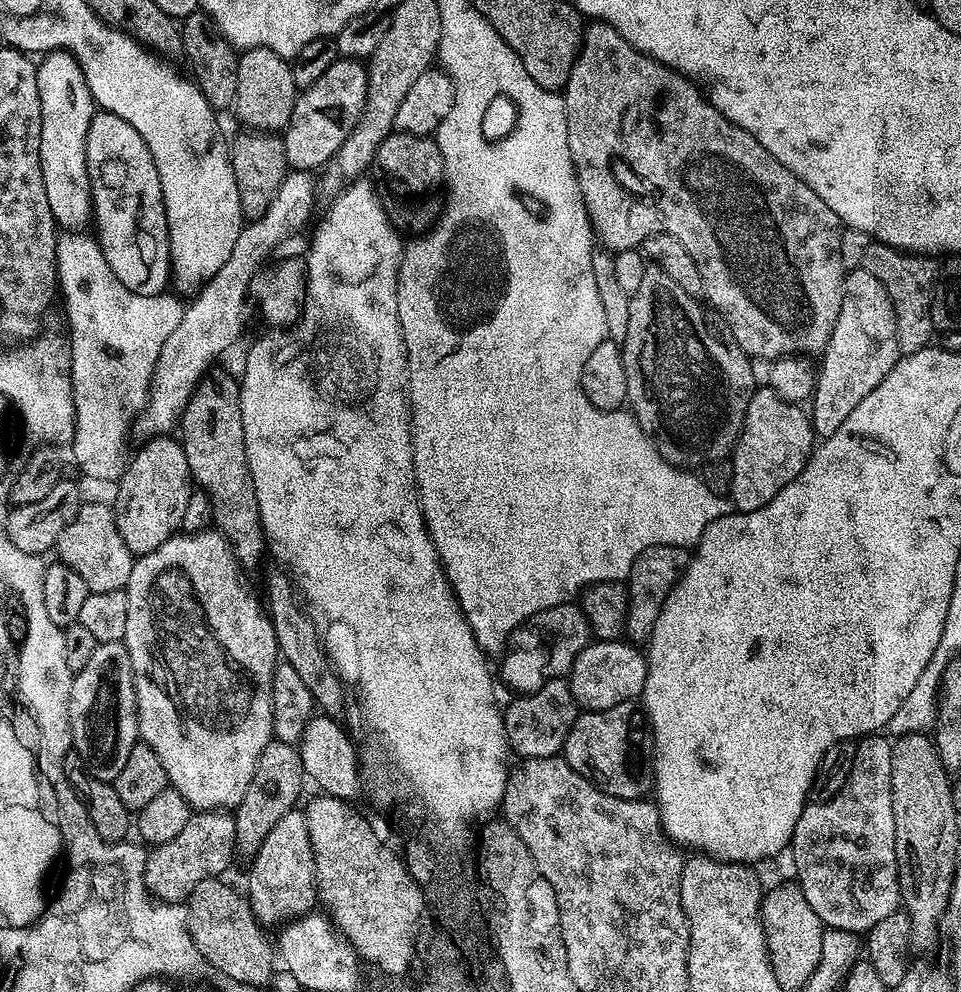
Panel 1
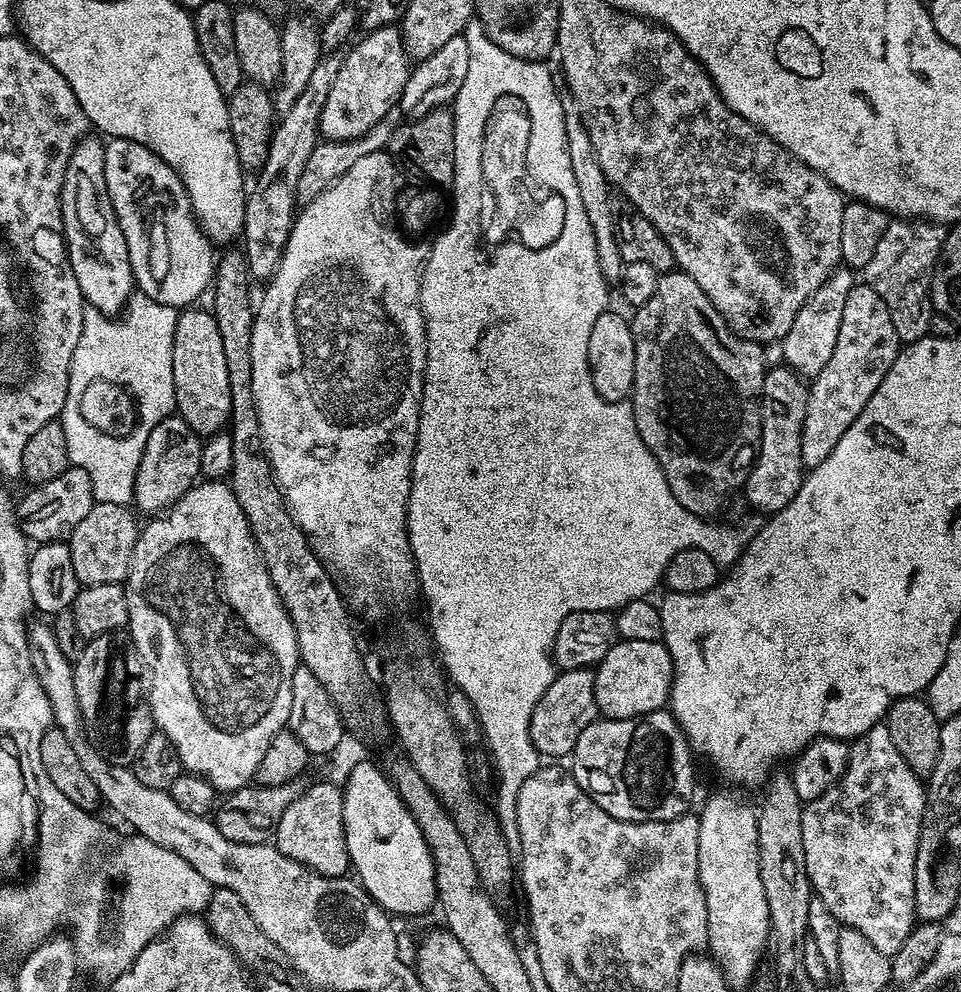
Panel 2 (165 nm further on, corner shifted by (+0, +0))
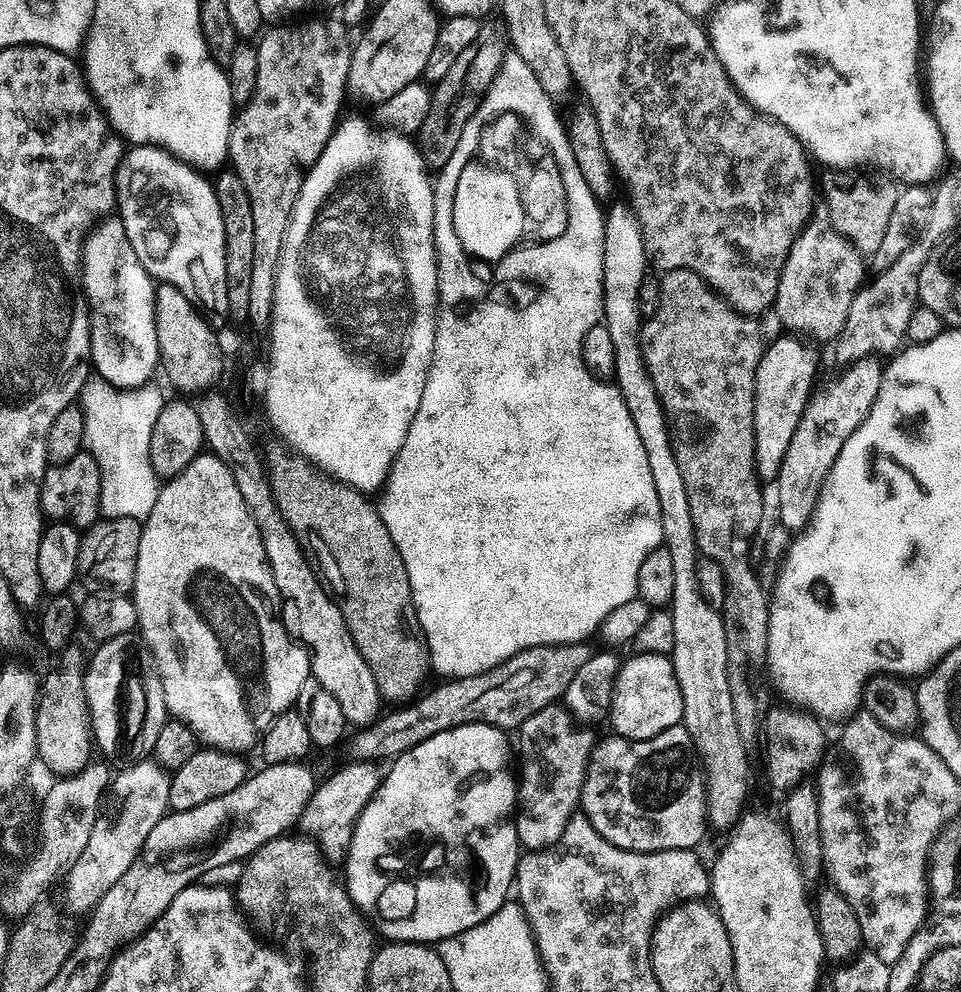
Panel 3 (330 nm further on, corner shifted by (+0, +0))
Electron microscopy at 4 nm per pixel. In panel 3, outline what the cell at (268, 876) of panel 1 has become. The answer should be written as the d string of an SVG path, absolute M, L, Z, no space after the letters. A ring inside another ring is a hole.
M357 760L345 763L345 768L337 770L333 776L319 781L310 798L306 802L306 810L300 815L299 831L313 840L320 847L324 859L333 866L343 865L348 858L350 842L354 834L354 826L372 795L378 790L382 779L381 773L376 773L377 765L367 760Z

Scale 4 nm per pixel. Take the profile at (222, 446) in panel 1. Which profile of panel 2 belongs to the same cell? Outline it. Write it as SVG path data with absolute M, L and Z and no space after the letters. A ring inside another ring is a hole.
M189 306L177 315L174 326L174 394L175 411L201 438L225 431L232 419L230 402L230 373L226 371L226 354L222 350L222 334L218 334L218 322L207 307Z

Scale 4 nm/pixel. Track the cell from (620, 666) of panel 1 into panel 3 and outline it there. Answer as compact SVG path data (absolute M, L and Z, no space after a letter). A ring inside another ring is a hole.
M636 652L621 663L614 682L610 713L611 731L615 735L625 736L628 740L645 740L654 734L662 734L662 730L668 730L683 719L682 690L674 674L671 655Z

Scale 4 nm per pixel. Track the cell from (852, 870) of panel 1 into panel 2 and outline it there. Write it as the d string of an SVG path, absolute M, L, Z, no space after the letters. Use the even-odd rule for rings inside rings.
M881 722L874 725L869 732L863 732L862 735L851 741L848 749L848 765L840 781L830 790L826 790L826 794L804 804L802 850L806 854L806 874L812 883L815 897L826 902L830 914L834 914L834 918L838 918L841 926L862 930L862 934L866 934L866 938L870 938L873 946L878 946L878 950L882 950L882 954L890 957L896 956L898 950L902 950L902 942L906 942L906 938L912 933L913 927L917 923L916 903L914 902L914 866L916 865L916 851L920 841L920 827L924 821L925 803L926 784L921 773L915 772L906 762L906 758L902 758L902 754L898 754L898 746L894 746L894 738L890 738L887 723Z

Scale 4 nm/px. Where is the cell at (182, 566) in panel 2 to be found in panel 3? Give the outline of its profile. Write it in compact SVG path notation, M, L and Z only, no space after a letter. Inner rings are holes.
M201 454L194 458L194 462L190 462L190 466L186 466L186 470L182 470L182 474L171 477L161 487L158 498L154 502L154 510L150 510L150 514L142 522L140 529L140 541L138 542L138 562L136 563L136 569L134 570L134 582L132 583L131 598L136 607L136 623L138 625L139 635L142 637L145 644L147 644L150 651L152 651L152 657L156 663L156 669L160 675L160 681L164 687L164 697L166 698L166 706L168 707L169 717L180 720L186 726L190 728L193 734L196 736L197 741L201 745L209 748L219 748L222 752L234 752L237 754L247 753L247 748L252 748L261 743L263 734L271 724L274 723L277 718L283 714L283 712L289 711L295 705L298 694L302 690L302 686L310 678L310 653L299 640L295 639L291 632L288 631L288 627L285 626L282 619L281 604L282 601L279 597L280 591L278 586L274 582L274 574L270 570L268 565L268 555L266 550L262 546L262 538L260 537L260 531L258 526L254 522L254 518L250 514L250 510L246 506L246 502L242 502L242 494L238 490L238 482L234 482L234 474L230 474L230 470L223 464L217 456L211 454Z

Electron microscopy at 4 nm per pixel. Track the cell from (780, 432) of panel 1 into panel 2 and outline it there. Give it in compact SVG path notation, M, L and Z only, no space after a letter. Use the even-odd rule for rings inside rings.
M779 366L768 368L764 373L760 452L742 489L742 496L757 508L753 508L757 513L781 512L802 486L806 475L802 462L802 426L806 418L808 391L805 377L799 376L792 368Z

